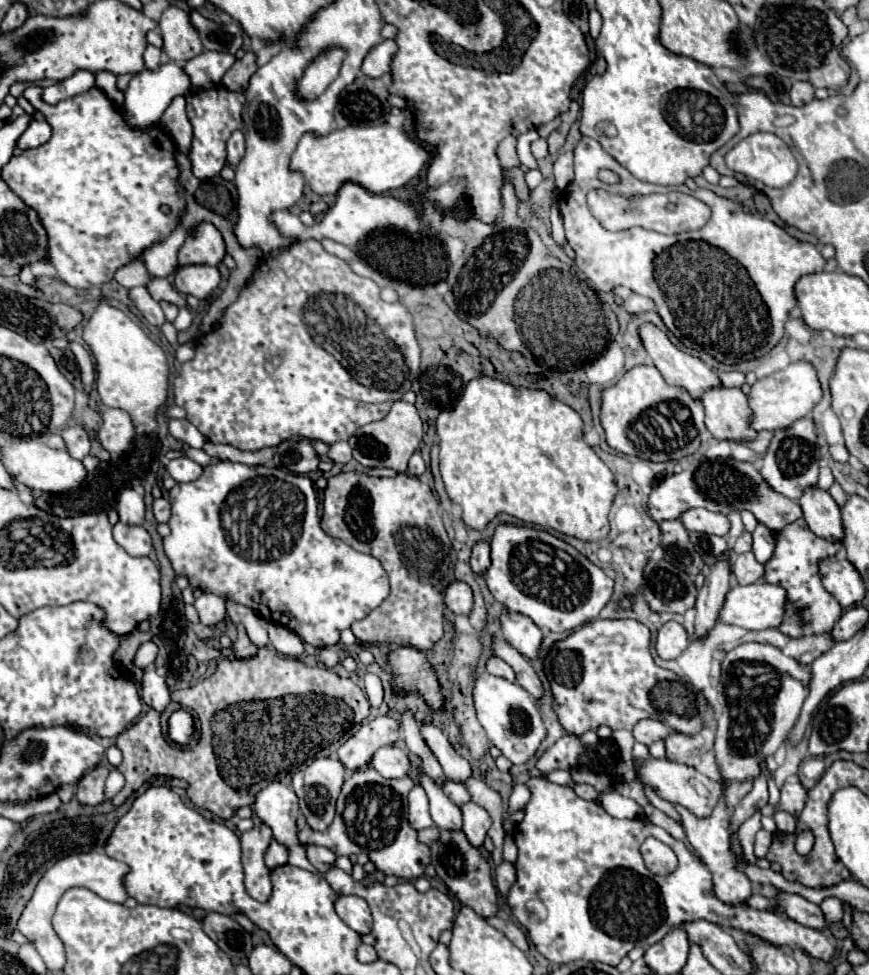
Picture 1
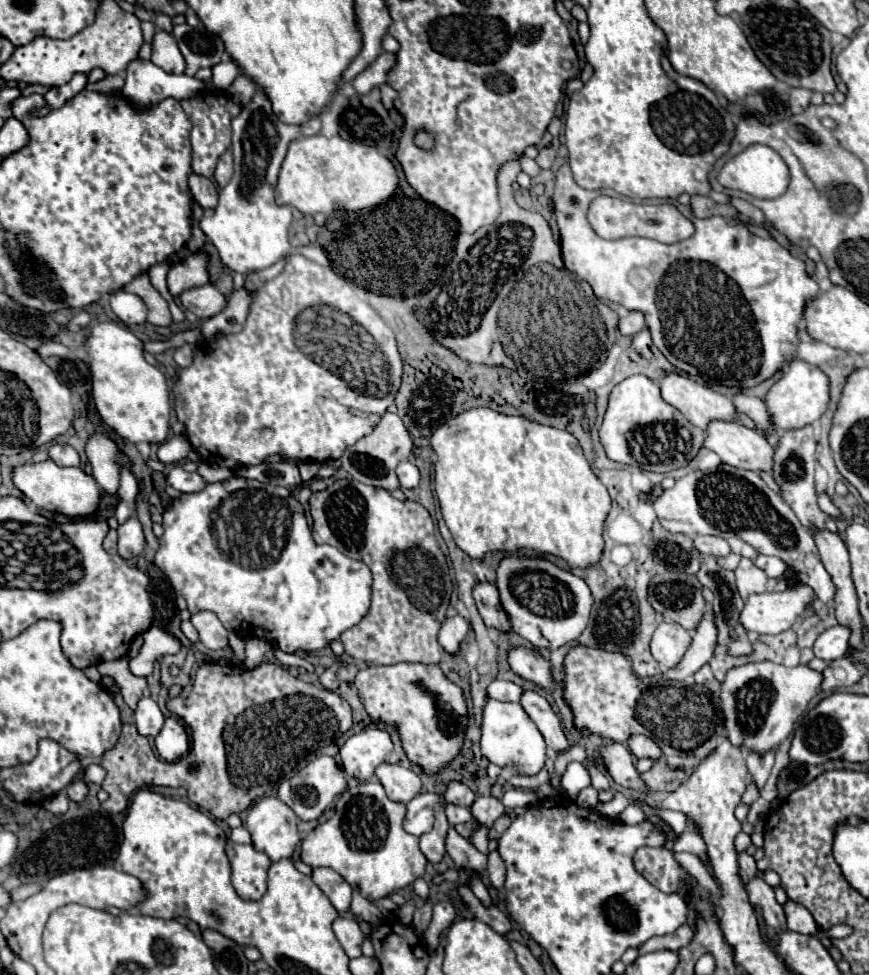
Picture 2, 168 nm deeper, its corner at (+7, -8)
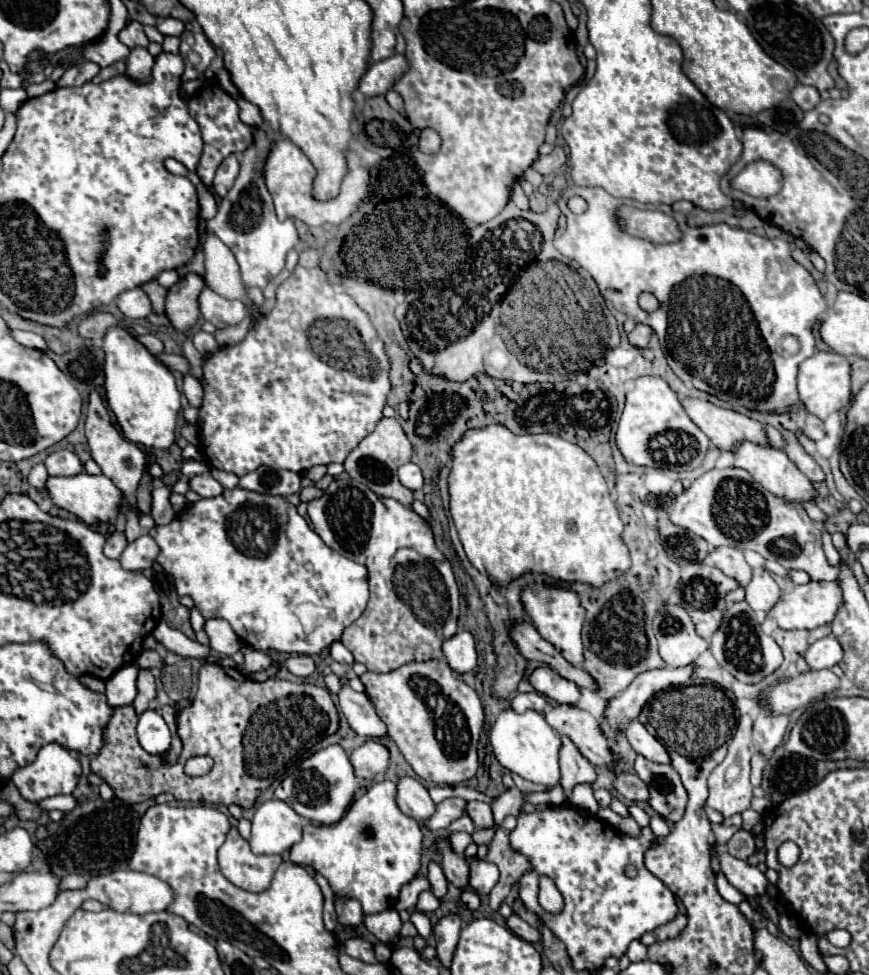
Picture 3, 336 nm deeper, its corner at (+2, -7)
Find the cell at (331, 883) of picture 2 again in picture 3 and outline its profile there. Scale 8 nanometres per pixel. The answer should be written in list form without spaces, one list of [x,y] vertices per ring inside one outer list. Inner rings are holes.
[[[334,895],[334,905],[336,905],[336,913],[338,913],[338,921],[344,927],[356,927],[362,923],[364,911],[362,905],[356,899],[348,899],[342,895]]]

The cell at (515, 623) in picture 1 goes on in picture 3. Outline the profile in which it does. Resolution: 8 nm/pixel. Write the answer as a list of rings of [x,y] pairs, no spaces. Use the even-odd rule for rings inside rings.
[[[536,667],[530,677],[528,677],[530,685],[540,691],[542,695],[558,701],[558,703],[568,703],[568,705],[576,705],[580,699],[580,691],[576,687],[576,683],[564,679],[558,671],[554,671],[552,667]]]

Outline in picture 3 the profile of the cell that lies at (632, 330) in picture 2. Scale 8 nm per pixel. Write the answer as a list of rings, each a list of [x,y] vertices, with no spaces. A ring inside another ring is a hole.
[[[636,323],[634,331],[628,333],[628,339],[630,339],[630,343],[632,343],[634,347],[646,347],[648,341],[650,341],[650,335],[652,335],[652,329],[650,329],[648,325]]]

